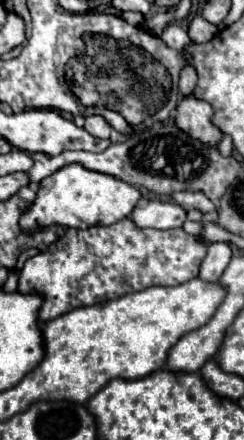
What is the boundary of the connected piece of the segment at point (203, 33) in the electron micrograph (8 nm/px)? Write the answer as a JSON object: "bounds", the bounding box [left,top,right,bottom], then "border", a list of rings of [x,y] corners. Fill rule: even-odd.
{"bounds":[188,17,218,43],"border":[[[196,17],[188,27],[188,35],[190,35],[192,43],[206,43],[216,35],[216,31],[218,31],[218,27],[204,21],[202,17]]]}

